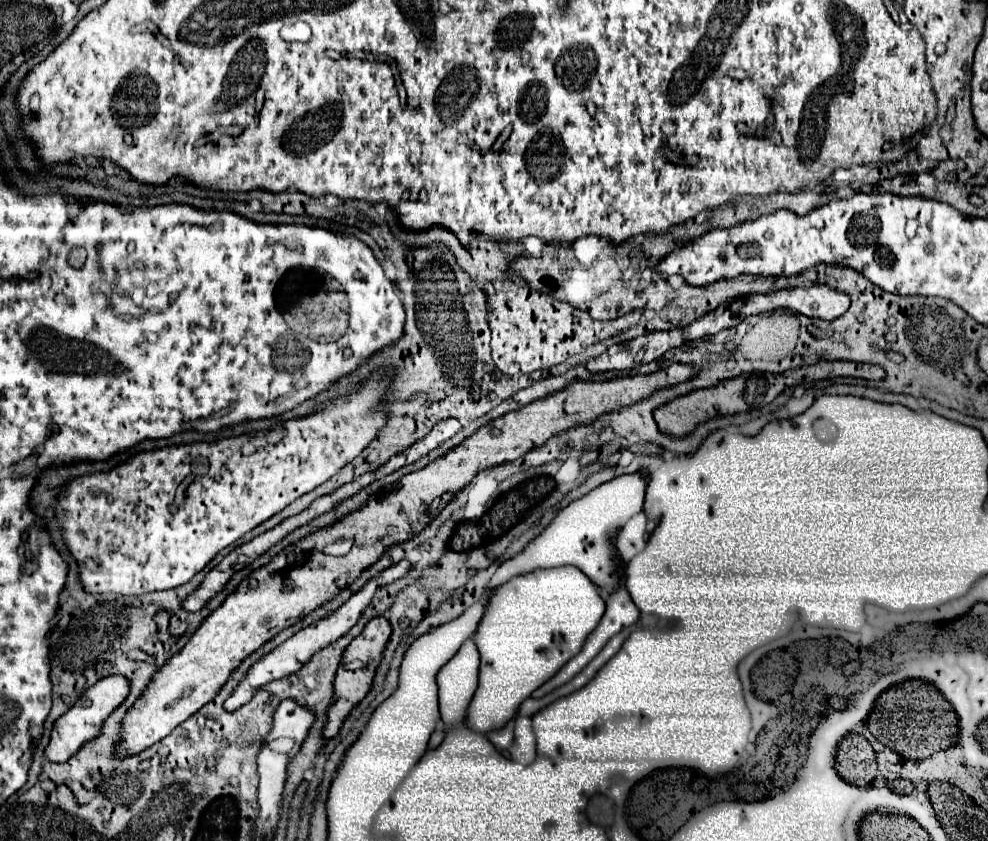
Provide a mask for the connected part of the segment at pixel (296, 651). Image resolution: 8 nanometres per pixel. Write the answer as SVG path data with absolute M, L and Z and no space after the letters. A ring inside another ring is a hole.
M400 560L398 564L392 564L392 566L388 566L388 568L384 568L380 574L376 574L374 578L370 578L366 584L364 584L364 588L362 590L358 590L356 594L352 594L338 610L334 610L334 612L330 612L326 618L322 618L320 622L316 622L316 624L312 624L312 626L306 626L306 628L302 628L300 632L296 632L294 636L290 636L284 644L280 644L278 648L274 648L272 652L268 652L268 654L264 654L254 666L250 666L248 668L248 672L246 672L246 676L240 680L240 684L232 690L232 694L228 696L228 700L224 702L224 708L226 710L236 710L236 708L240 708L244 702L248 702L250 698L252 698L252 694L254 694L254 690L256 688L260 688L260 686L264 686L264 684L268 684L270 680L278 680L278 678L284 678L284 676L288 676L288 674L294 674L294 672L298 672L300 670L300 666L304 664L304 662L308 662L308 658L316 652L316 650L320 650L320 646L324 646L324 644L330 644L330 642L334 642L334 640L338 640L342 634L346 634L354 624L356 624L356 620L358 620L358 616L360 616L360 612L368 606L368 602L372 600L372 596L374 596L374 590L376 588L380 588L380 586L384 586L384 584L390 584L390 582L394 582L396 578L400 578L406 570L410 570L410 562L408 560Z

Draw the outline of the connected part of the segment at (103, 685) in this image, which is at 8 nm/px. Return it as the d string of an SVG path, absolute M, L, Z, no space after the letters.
M106 676L106 678L100 678L94 686L90 686L80 698L78 702L66 712L62 714L56 722L54 722L54 728L52 728L52 734L50 734L50 742L48 746L44 748L44 756L50 760L50 762L66 762L72 754L76 754L76 750L96 738L96 734L100 732L102 728L102 722L108 718L108 714L128 696L128 680L124 676Z

